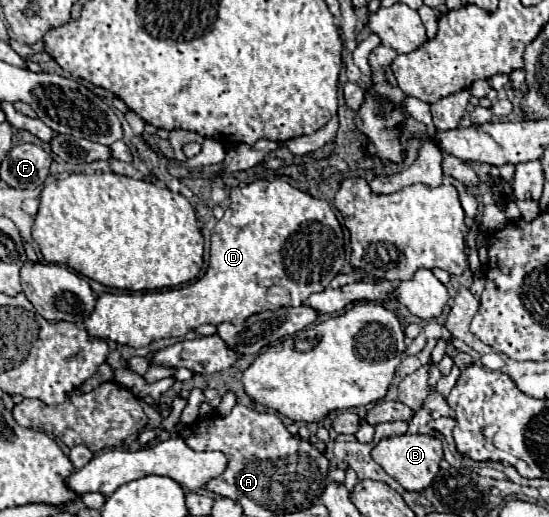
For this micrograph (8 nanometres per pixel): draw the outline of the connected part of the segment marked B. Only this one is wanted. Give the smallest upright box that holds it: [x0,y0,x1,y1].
[371,435,443,491]

